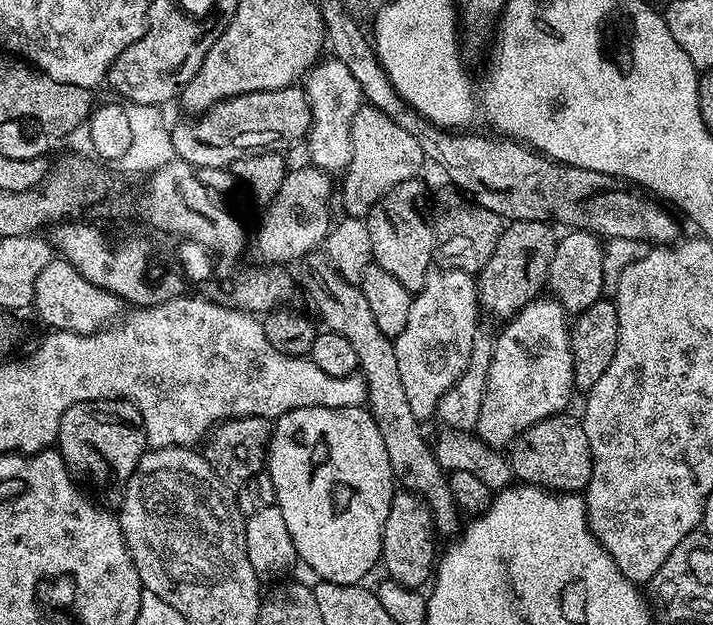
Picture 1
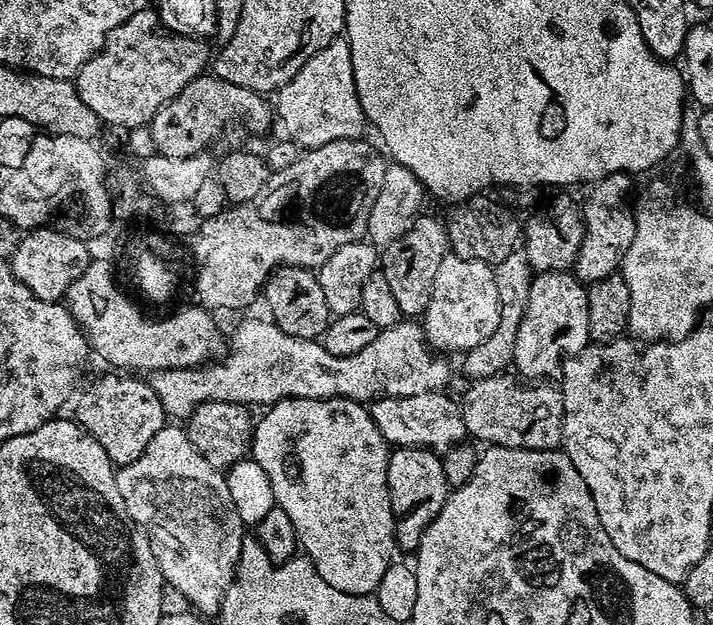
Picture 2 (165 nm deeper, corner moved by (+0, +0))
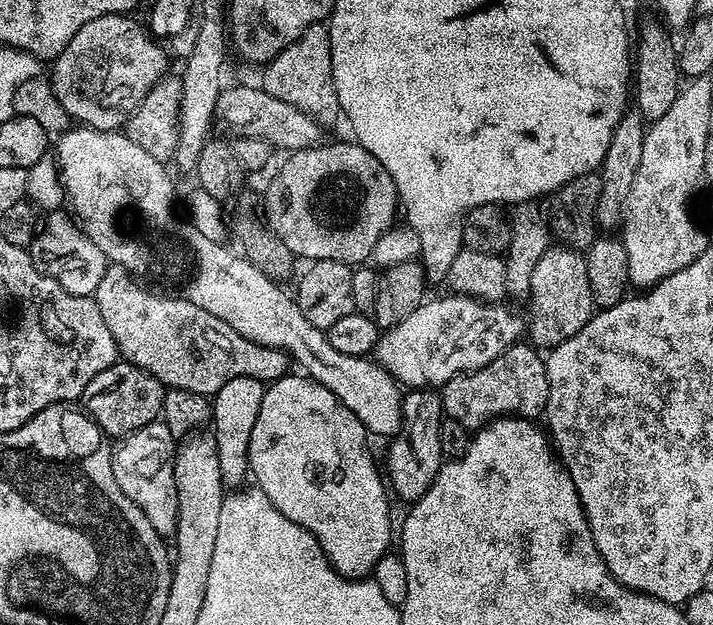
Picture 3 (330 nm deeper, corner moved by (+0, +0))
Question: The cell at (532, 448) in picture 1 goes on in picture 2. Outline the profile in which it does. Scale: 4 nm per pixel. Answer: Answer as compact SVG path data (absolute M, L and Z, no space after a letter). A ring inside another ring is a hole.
M506 375L473 379L468 384L470 386L464 392L464 400L459 401L465 433L484 446L559 449L564 434L564 403L559 387L555 383L548 384L552 382L536 382L531 388L528 385L531 383L524 382L524 385L520 385L521 381L515 375Z

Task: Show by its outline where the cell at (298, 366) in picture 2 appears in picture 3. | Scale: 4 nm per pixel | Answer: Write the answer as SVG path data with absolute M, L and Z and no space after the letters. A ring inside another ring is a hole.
M447 294L441 300L425 299L414 310L414 314L398 322L393 328L387 329L374 345L374 359L381 368L396 379L397 384L405 389L442 386L450 378L462 372L473 372L498 358L507 348L512 347L525 335L526 324L516 312L503 308L500 302L485 302L474 296Z

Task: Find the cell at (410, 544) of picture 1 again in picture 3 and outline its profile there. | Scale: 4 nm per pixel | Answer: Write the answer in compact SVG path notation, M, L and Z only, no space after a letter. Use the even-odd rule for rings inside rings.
M431 387L411 389L402 400L402 423L399 432L391 437L388 448L386 484L400 500L415 502L422 499L426 490L440 472L442 457L438 446L438 430L442 419L442 396Z

